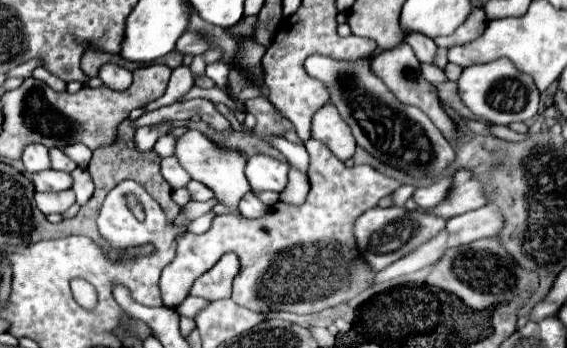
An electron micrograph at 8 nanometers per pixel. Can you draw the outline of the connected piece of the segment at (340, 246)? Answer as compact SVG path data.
M309 139L305 147L311 155L307 169L311 191L305 203L289 205L277 201L259 219L219 215L207 233L193 235L185 231L179 235L175 259L163 269L159 280L165 306L174 308L180 304L188 296L193 281L225 253L235 253L240 263L232 284L232 298L251 311L317 313L345 303L371 287L375 271L363 261L355 245L353 223L403 183L379 173L371 165L345 167L317 139Z

